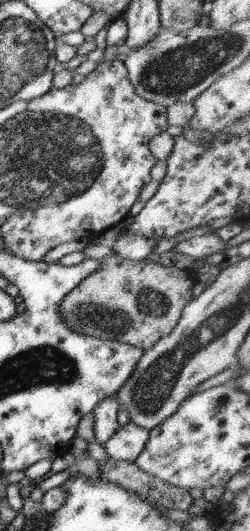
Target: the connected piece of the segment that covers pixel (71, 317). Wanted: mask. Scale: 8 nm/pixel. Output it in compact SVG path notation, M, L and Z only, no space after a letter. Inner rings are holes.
M112 253L110 256L100 258L98 267L63 296L58 302L58 313L62 321L76 333L108 341L119 341L144 351L173 330L183 307L192 299L192 284L189 270L162 266L146 259L130 261Z

